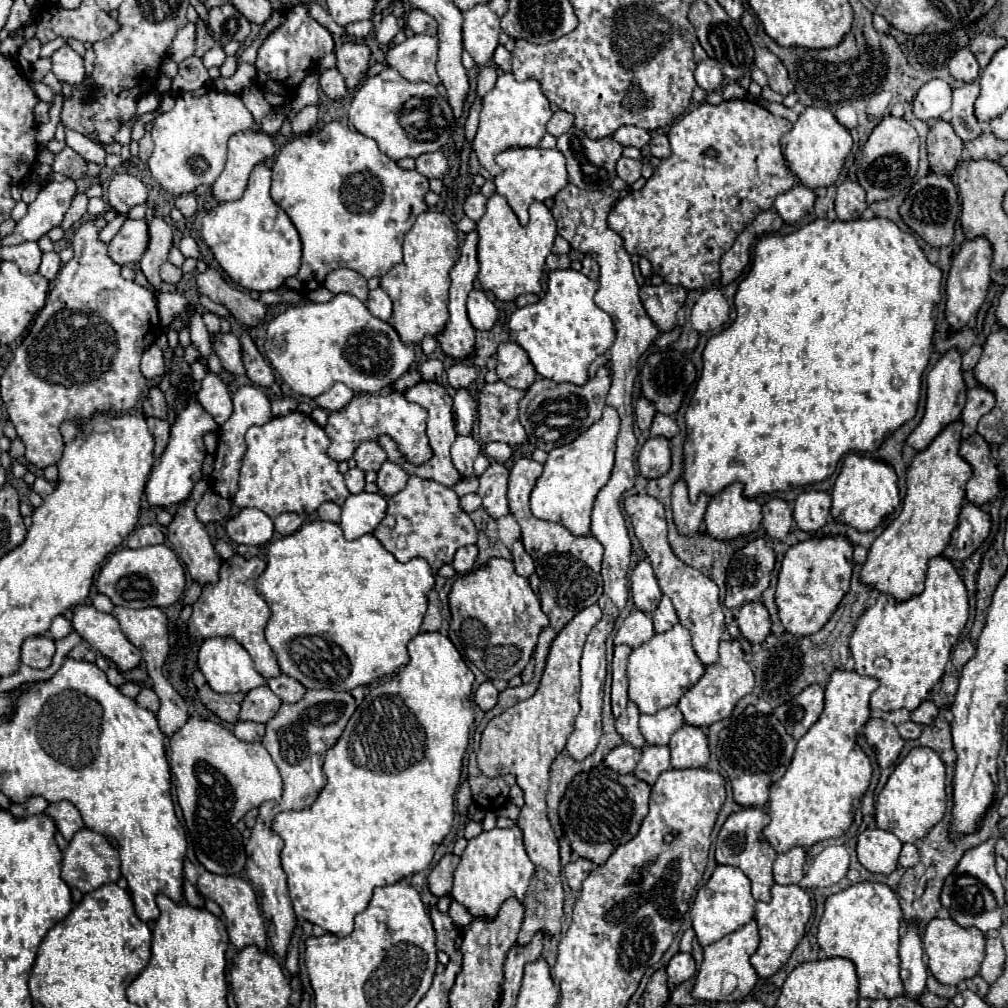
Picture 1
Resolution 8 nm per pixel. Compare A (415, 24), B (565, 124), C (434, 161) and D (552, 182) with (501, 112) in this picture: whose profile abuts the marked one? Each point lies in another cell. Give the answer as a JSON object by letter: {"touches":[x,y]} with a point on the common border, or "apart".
{"A":"apart","B":{"touches":[547,123]},"C":"apart","D":{"touches":[508,149]}}

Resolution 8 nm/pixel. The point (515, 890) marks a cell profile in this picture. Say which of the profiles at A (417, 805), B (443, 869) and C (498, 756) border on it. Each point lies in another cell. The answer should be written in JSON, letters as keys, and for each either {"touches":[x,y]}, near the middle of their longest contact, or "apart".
{"A":"apart","B":{"touches":[452,876]},"C":{"touches":[529,859]}}

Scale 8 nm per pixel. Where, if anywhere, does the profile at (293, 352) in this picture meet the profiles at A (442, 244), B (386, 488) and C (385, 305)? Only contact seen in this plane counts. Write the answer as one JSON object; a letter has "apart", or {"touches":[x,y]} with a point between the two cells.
{"A":{"touches":[399,334]},"B":"apart","C":{"touches":[373,314]}}

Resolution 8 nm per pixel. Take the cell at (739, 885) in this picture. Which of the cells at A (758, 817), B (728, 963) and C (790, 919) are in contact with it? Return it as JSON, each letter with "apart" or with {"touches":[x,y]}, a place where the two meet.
{"A":{"touches":[744,874]},"B":{"touches":[728,933]},"C":{"touches":[754,909]}}

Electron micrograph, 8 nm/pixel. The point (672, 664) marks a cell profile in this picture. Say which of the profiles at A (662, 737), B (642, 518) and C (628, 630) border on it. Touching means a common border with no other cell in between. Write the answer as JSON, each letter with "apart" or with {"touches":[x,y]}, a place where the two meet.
{"A":{"touches":[659,710]},"B":{"touches":[691,644]},"C":{"touches":[644,641]}}

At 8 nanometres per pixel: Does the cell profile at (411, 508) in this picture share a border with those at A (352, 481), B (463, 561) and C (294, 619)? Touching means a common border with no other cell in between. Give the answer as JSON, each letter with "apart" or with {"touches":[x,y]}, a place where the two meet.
{"A":"apart","B":{"touches":[460,547]},"C":{"touches":[398,559]}}

